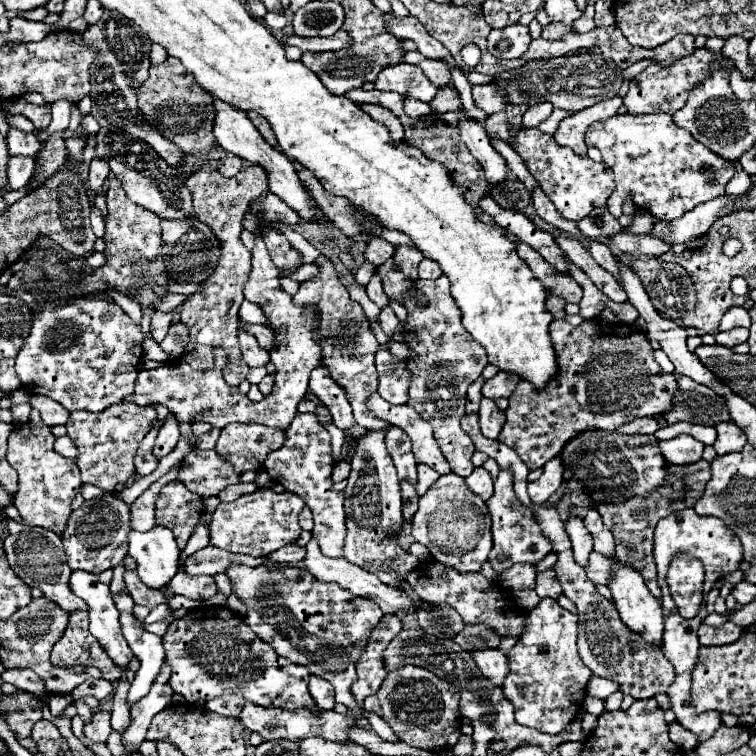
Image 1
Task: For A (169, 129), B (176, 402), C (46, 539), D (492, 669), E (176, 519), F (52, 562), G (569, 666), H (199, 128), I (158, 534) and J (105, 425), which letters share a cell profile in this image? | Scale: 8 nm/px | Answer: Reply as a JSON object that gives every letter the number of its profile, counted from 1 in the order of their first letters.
{"A":1,"B":2,"C":3,"D":4,"E":5,"F":3,"G":6,"H":1,"I":7,"J":8}

